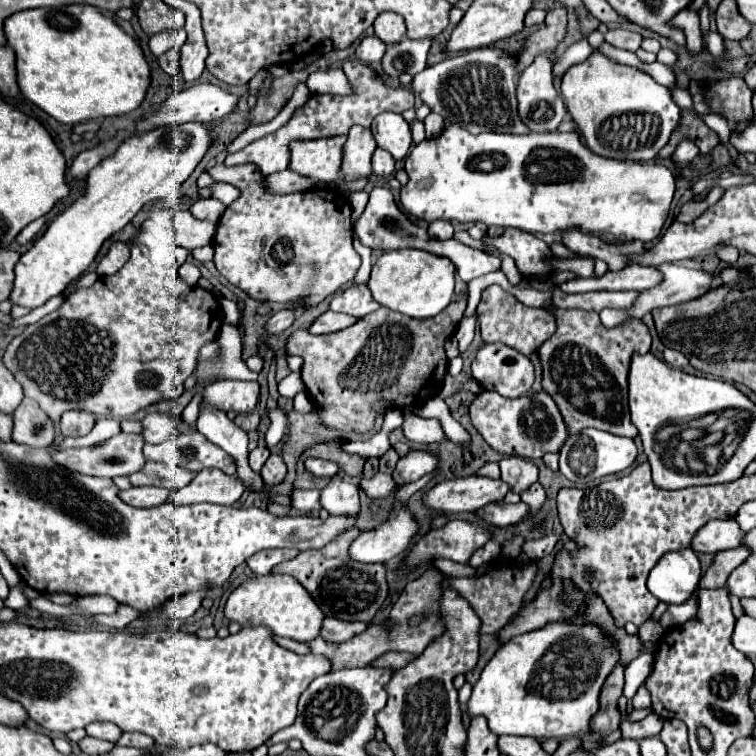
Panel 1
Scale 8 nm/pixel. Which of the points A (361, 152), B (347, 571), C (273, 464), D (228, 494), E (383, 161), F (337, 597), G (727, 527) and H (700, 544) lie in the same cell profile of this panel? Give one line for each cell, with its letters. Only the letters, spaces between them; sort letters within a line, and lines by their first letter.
A
B F
C
D
E
G H

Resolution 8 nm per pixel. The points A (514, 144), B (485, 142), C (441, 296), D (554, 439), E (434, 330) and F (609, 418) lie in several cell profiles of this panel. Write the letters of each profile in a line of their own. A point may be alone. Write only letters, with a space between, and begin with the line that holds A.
A B
C
D
E
F

